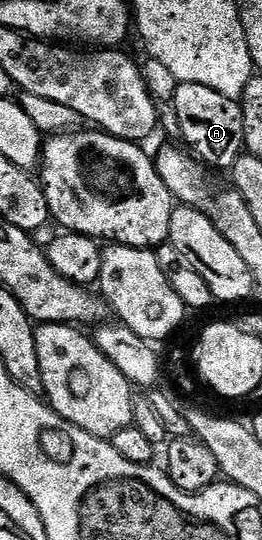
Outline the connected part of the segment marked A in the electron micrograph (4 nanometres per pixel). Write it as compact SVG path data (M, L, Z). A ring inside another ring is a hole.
M180 83L173 110L175 123L184 141L188 143L186 146L190 154L208 168L230 169L237 157L244 154L243 109L236 100L221 97L221 93L217 93L217 89L209 89L209 85Z

